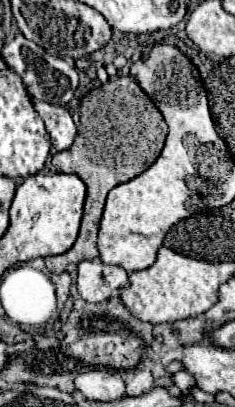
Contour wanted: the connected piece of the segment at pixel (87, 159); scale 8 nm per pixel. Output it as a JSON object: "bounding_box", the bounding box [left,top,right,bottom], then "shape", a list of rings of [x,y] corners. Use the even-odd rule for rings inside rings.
{"bounding_box":[44,75,168,275],"shape":[[[130,75],[112,77],[100,89],[94,89],[88,95],[84,95],[78,111],[80,111],[78,137],[74,139],[70,149],[58,151],[52,157],[52,171],[78,175],[86,183],[88,197],[84,203],[80,235],[72,245],[72,249],[62,255],[44,259],[48,271],[56,275],[66,271],[70,263],[80,263],[84,259],[90,261],[98,257],[96,233],[100,227],[100,217],[108,191],[144,173],[158,159],[168,133],[162,113],[154,107],[150,97],[138,87],[138,83]]]}

